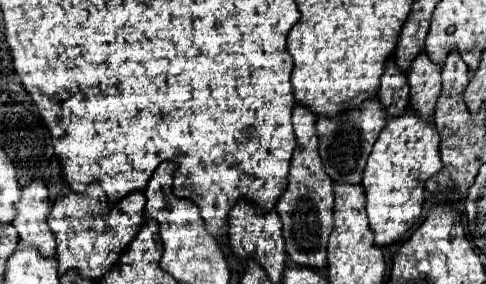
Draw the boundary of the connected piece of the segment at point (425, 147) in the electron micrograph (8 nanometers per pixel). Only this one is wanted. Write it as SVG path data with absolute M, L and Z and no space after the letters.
M407 109L401 117L387 121L363 171L365 209L369 217L369 229L375 233L375 245L387 247L397 243L421 217L423 209L423 183L441 171L439 159L439 133L435 125L425 123L413 109Z

